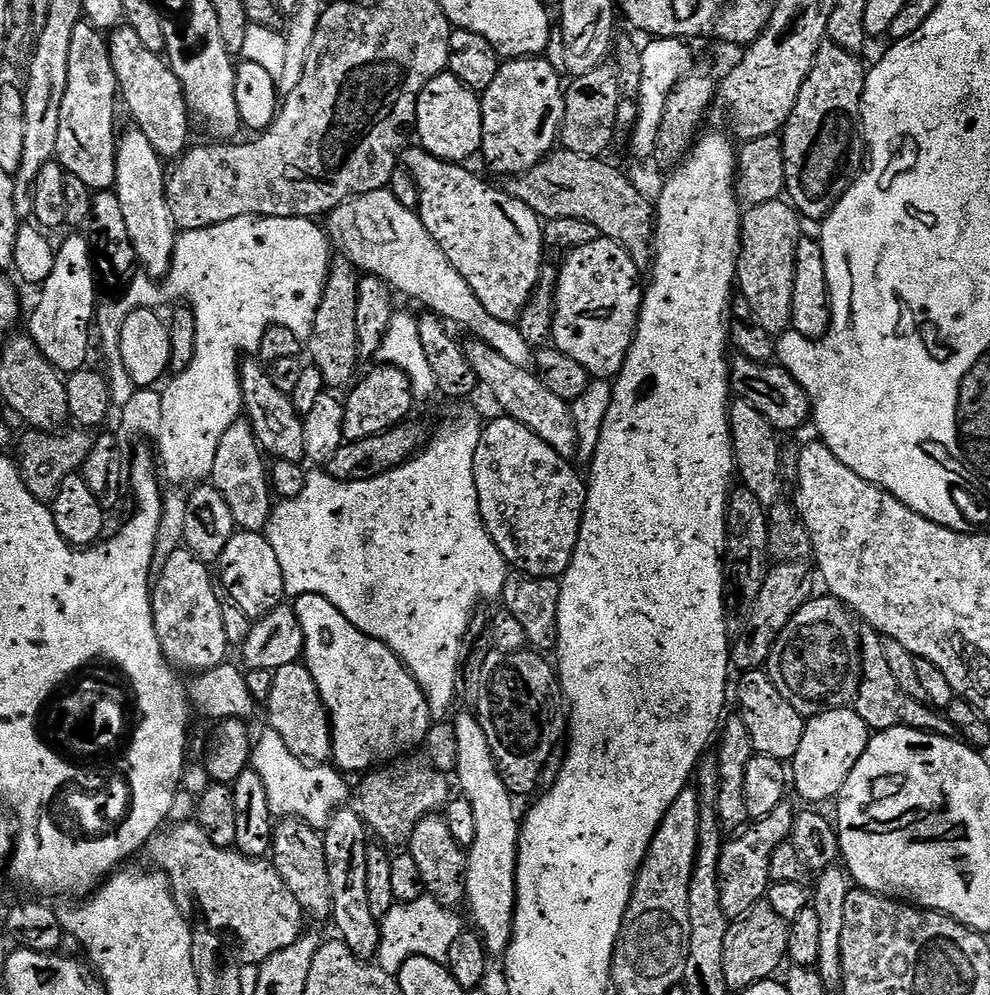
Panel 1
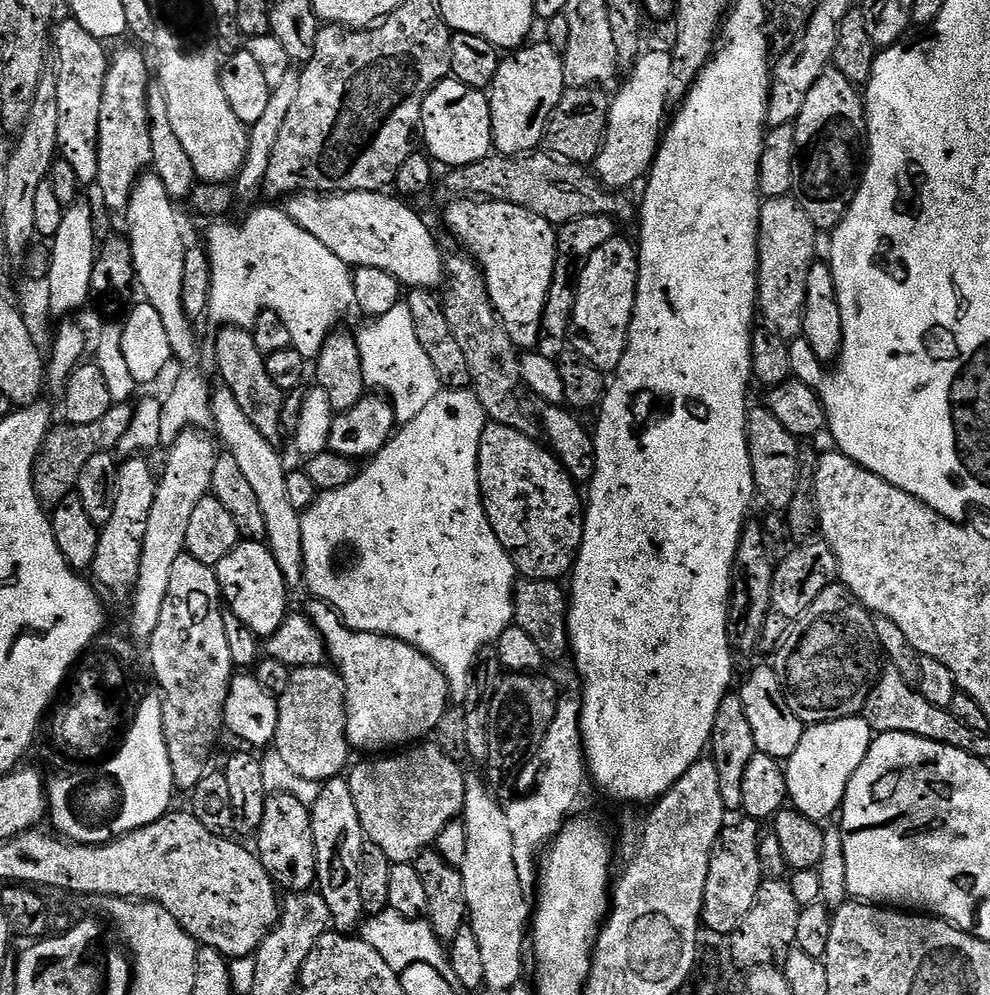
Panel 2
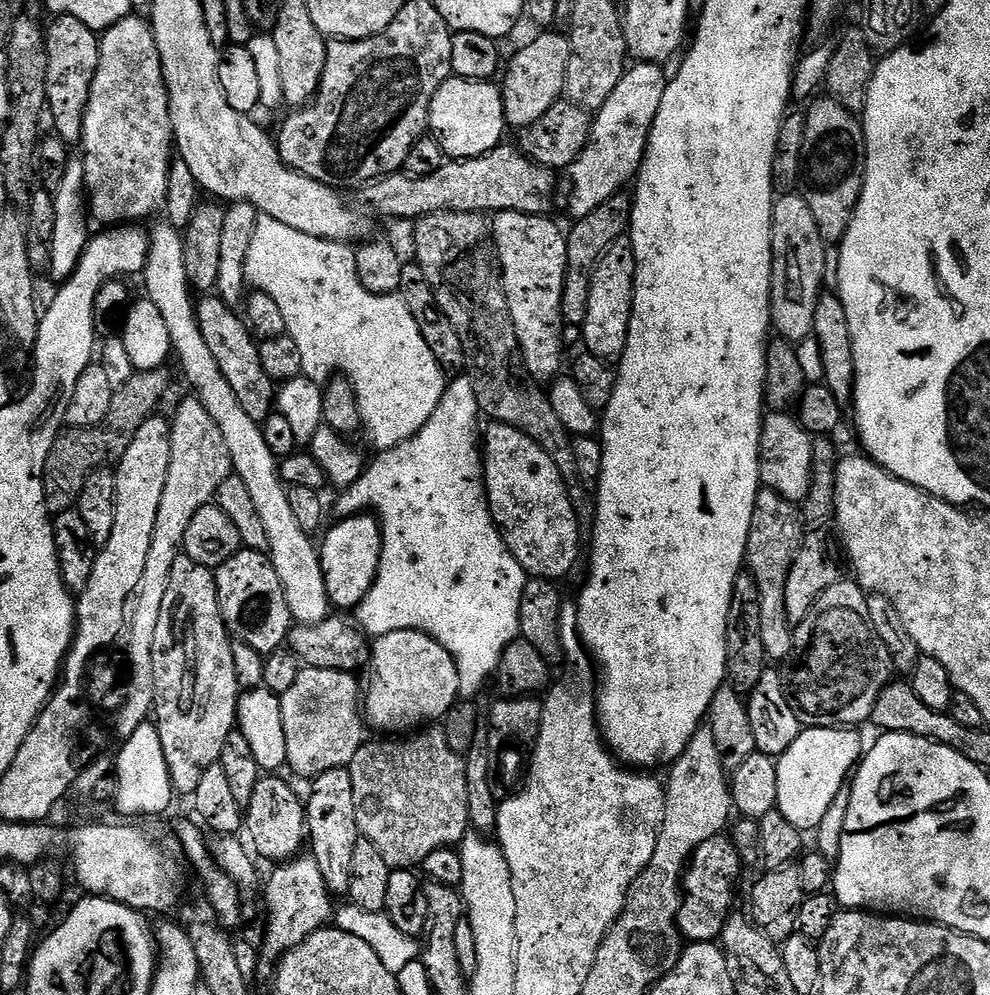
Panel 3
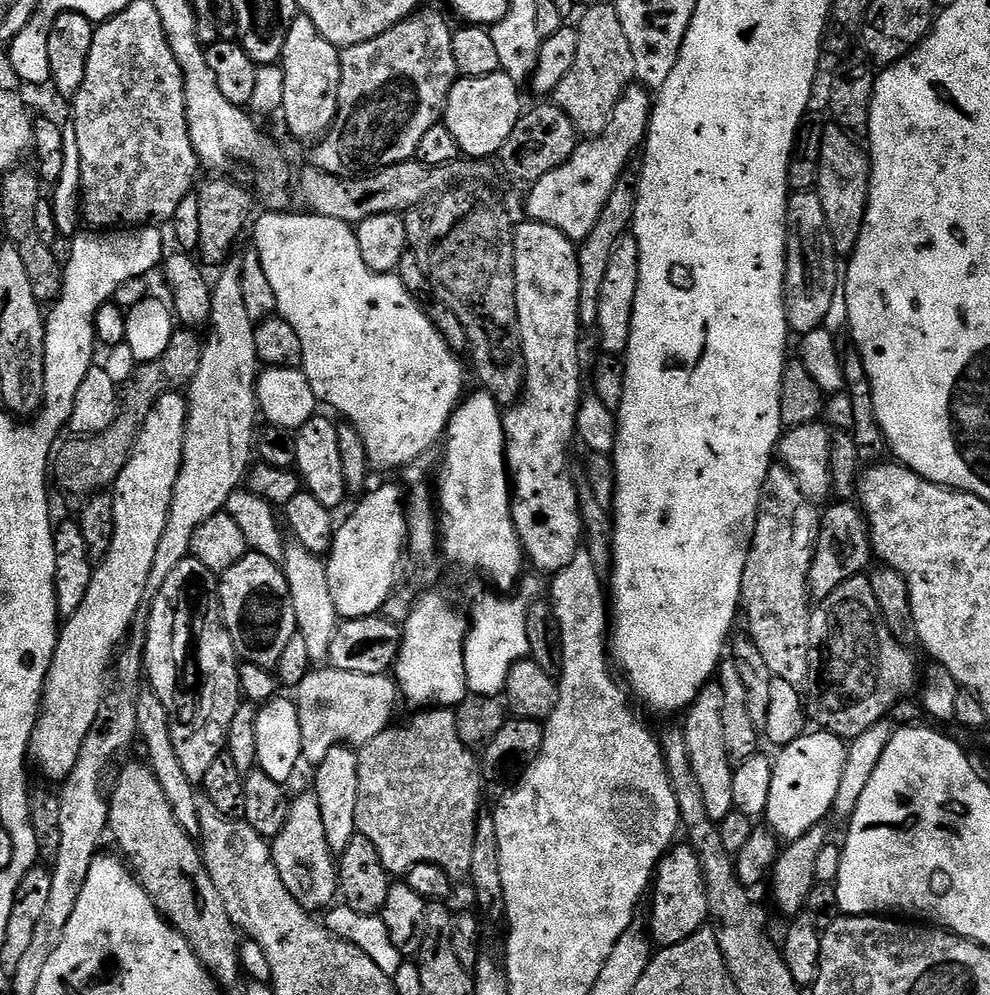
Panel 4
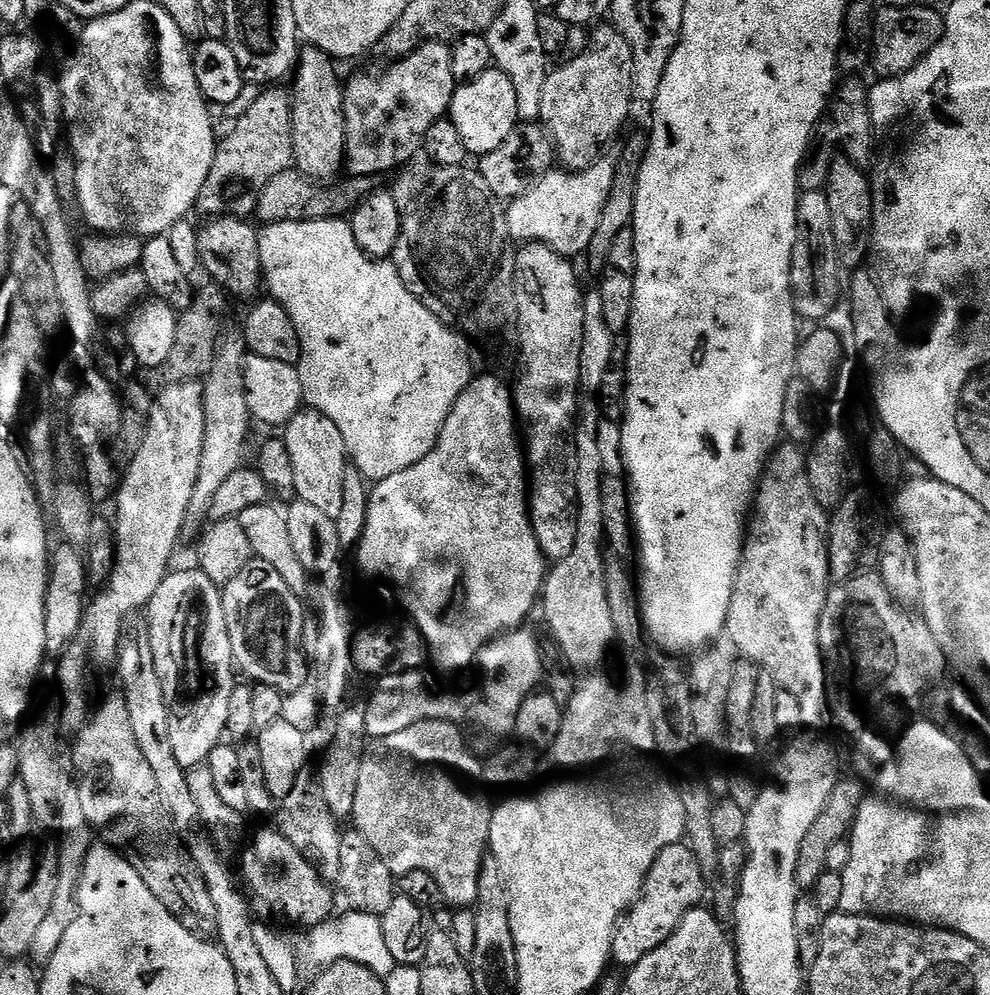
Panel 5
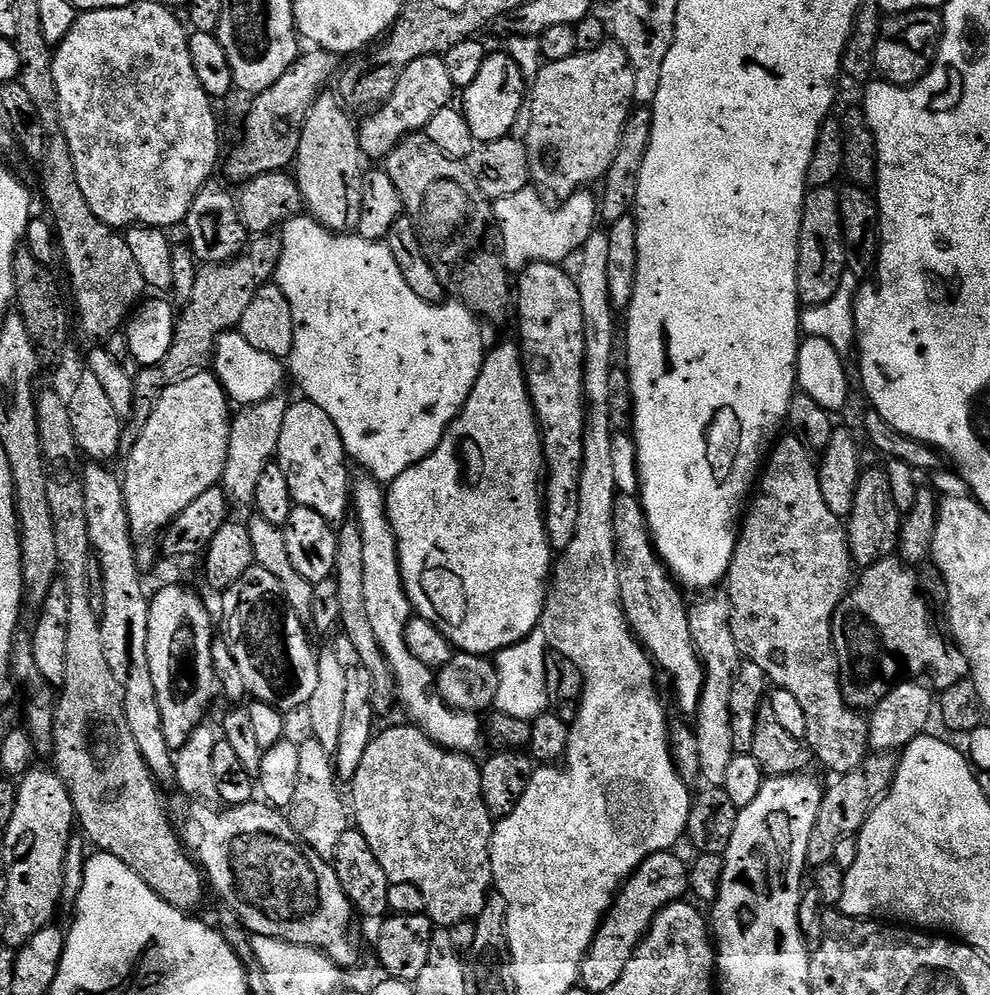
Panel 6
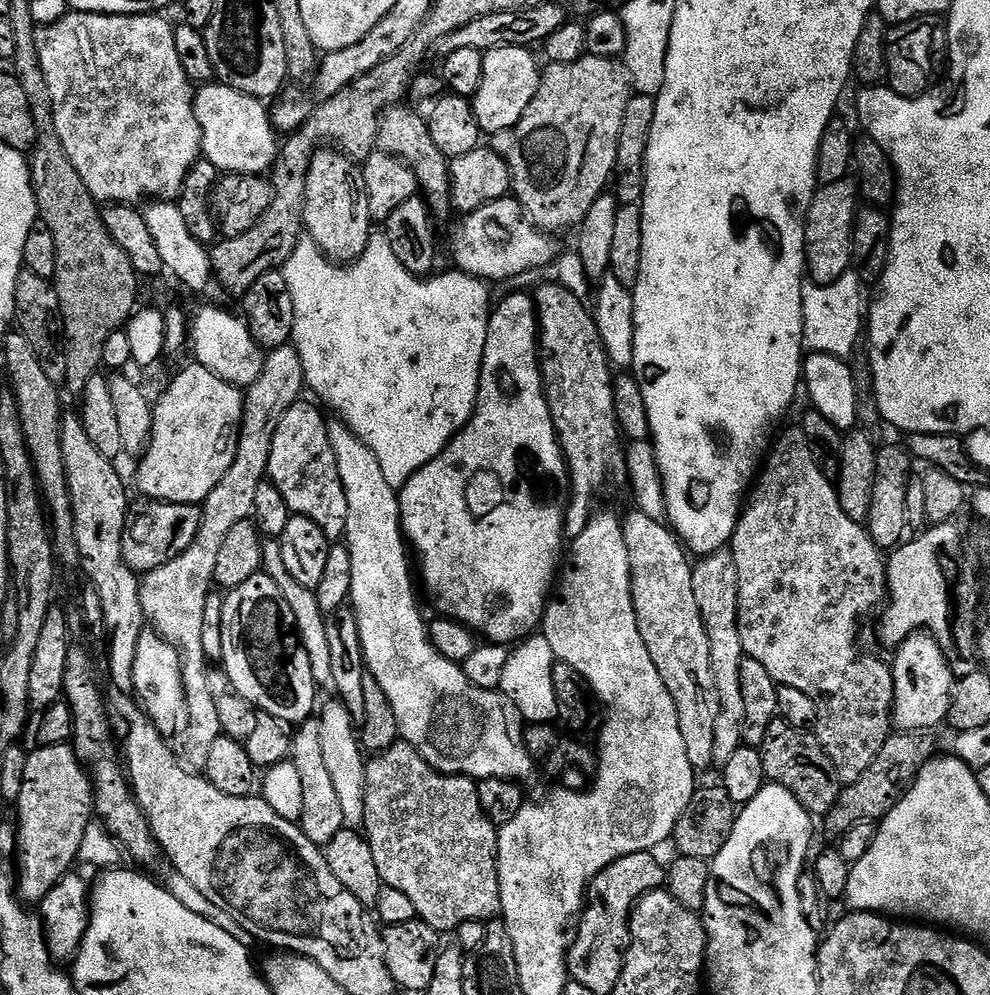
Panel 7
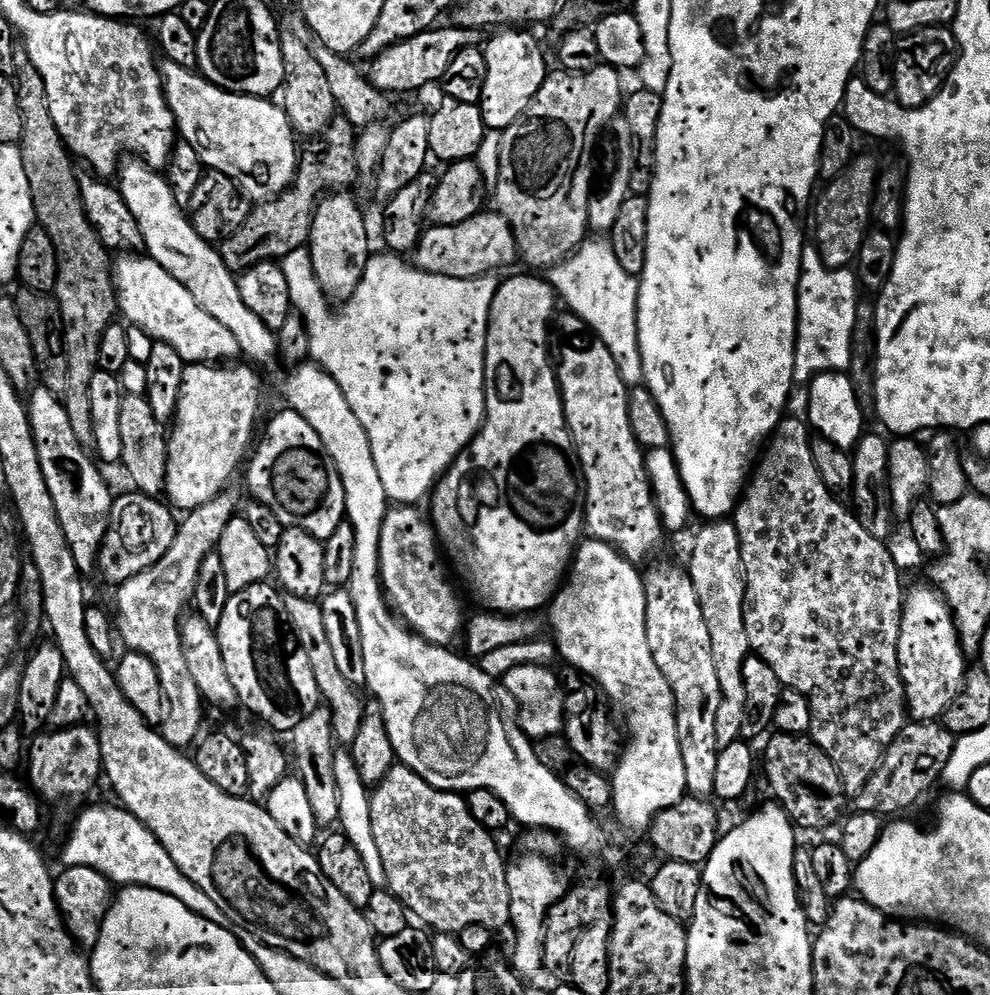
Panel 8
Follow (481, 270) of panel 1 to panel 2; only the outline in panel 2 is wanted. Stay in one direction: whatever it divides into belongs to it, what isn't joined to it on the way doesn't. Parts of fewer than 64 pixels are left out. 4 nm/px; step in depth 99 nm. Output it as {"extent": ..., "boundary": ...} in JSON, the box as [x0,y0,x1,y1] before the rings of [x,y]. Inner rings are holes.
{"extent":[444,198,558,349],"boundary":[[[456,198],[444,212],[444,224],[456,235],[460,244],[465,244],[467,255],[479,264],[484,272],[484,281],[490,294],[496,316],[502,322],[506,334],[516,344],[517,349],[535,349],[542,326],[542,310],[546,306],[546,294],[550,294],[550,282],[554,278],[554,266],[558,255],[558,232],[546,218],[501,200],[483,198]]]}

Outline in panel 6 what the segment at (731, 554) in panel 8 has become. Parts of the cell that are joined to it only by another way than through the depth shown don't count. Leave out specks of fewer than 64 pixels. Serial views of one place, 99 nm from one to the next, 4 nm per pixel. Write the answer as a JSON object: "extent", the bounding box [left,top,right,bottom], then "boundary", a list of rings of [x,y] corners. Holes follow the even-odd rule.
{"extent":[688,590,742,786],"boundary":[[[720,590],[701,595],[704,597],[696,605],[693,603],[688,613],[690,634],[696,643],[696,653],[704,663],[704,689],[694,717],[694,731],[698,738],[700,755],[700,776],[708,779],[707,783],[712,786],[723,785],[724,775],[734,755],[734,726],[730,702],[736,671],[742,663],[740,651],[734,642],[734,634],[730,630],[728,597],[723,591],[718,591]]]}

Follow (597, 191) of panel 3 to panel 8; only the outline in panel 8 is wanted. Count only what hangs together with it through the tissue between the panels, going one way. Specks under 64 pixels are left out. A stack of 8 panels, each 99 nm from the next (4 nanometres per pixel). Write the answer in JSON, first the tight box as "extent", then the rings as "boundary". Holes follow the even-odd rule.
{"extent":[414,210,517,280],"boundary":[[[495,210],[481,211],[479,216],[454,226],[437,224],[429,227],[414,253],[414,264],[420,271],[463,280],[487,276],[495,273],[495,268],[504,268],[517,260],[516,236],[510,222]]]}

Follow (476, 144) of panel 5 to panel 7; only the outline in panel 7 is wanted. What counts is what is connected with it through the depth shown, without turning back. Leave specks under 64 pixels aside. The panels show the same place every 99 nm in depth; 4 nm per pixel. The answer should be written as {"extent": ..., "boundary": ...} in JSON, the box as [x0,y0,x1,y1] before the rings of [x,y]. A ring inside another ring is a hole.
{"extent":[472,44,542,134],"boundary":[[[505,44],[503,48],[484,53],[482,82],[472,100],[481,133],[493,134],[507,128],[515,129],[522,114],[526,114],[526,106],[530,106],[534,94],[538,94],[542,75],[541,65],[536,65],[532,54],[532,48],[519,48],[513,44]]]}

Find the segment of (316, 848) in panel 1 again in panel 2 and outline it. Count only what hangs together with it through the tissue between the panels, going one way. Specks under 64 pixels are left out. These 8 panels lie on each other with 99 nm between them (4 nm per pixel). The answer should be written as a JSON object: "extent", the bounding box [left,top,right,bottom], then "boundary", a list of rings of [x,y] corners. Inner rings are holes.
{"extent":[254,792,317,894],"boundary":[[[272,792],[266,799],[262,826],[254,834],[255,840],[254,851],[270,874],[273,884],[288,894],[306,892],[317,887],[316,847],[309,805],[298,802],[298,798],[285,792]]]}

